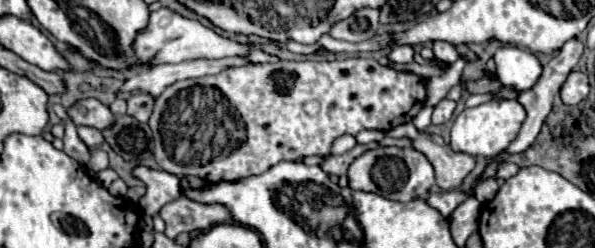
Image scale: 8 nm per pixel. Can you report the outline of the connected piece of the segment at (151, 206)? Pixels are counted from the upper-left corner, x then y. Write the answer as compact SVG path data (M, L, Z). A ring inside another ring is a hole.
M137 164L133 168L133 176L145 182L147 186L145 196L137 202L141 216L155 216L163 208L163 204L179 198L179 188L181 188L179 178L165 170L153 170Z

